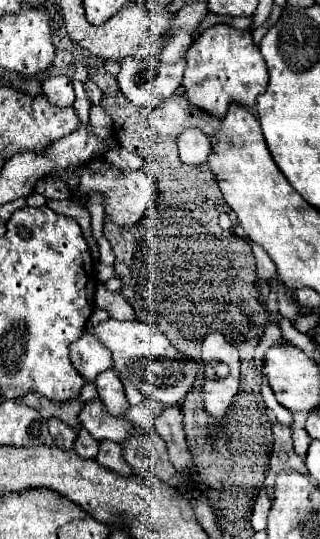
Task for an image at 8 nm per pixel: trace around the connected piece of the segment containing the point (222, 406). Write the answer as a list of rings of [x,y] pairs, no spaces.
[[[230,370],[224,378],[206,378],[202,384],[202,396],[206,410],[216,418],[214,426],[218,426],[218,420],[226,414],[226,408],[232,402],[232,396],[236,394],[238,382],[236,382],[236,370]]]

